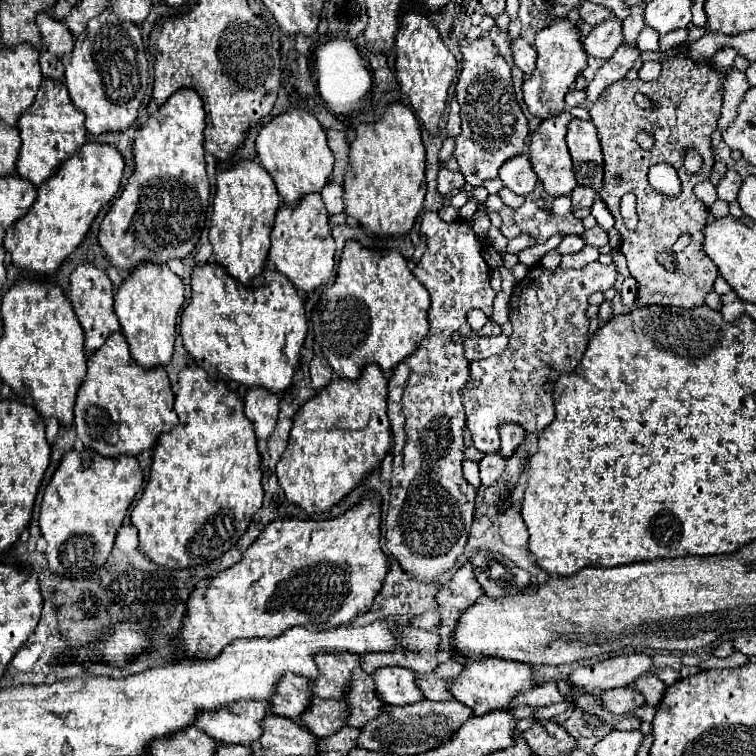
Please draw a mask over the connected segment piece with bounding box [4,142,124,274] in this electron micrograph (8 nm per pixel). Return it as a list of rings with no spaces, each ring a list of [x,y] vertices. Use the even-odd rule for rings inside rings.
[[[86,142],[78,152],[64,160],[56,172],[44,180],[38,188],[36,202],[20,220],[16,220],[4,238],[4,248],[10,250],[12,262],[18,268],[34,272],[56,272],[66,256],[82,242],[88,234],[92,220],[104,204],[108,204],[122,180],[124,158],[110,144]]]

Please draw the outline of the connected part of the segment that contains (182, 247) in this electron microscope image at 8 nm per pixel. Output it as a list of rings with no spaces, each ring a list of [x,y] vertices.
[[[184,88],[174,92],[160,108],[154,112],[148,122],[136,130],[134,134],[134,174],[128,178],[126,188],[122,194],[112,202],[110,210],[106,212],[104,220],[100,222],[98,242],[106,250],[106,256],[116,268],[130,270],[134,264],[142,260],[150,260],[156,264],[164,264],[170,258],[186,258],[200,234],[204,230],[206,212],[208,212],[208,198],[210,198],[210,184],[206,176],[206,162],[204,162],[204,102],[192,88]]]

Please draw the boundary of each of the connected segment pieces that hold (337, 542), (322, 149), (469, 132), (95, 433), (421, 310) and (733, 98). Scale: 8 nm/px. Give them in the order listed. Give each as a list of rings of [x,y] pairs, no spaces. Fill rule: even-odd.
[[[368,492],[354,508],[330,520],[280,518],[270,522],[244,552],[238,564],[212,576],[210,580],[198,582],[198,588],[190,594],[184,630],[178,640],[178,654],[182,654],[182,658],[214,658],[224,646],[238,638],[276,638],[292,626],[330,630],[332,626],[336,628],[348,624],[356,616],[368,612],[390,566],[380,548],[380,512],[380,494]]]
[[[290,108],[262,126],[256,138],[256,152],[262,166],[272,176],[284,204],[294,204],[304,194],[320,192],[334,166],[334,156],[328,148],[324,128],[308,110],[302,108]]]
[[[462,38],[458,44],[462,52],[462,72],[456,84],[456,100],[460,104],[462,132],[454,138],[454,156],[466,182],[470,186],[482,186],[484,180],[498,178],[498,168],[506,158],[522,154],[528,136],[528,120],[516,102],[510,66],[494,42],[490,38]]]
[[[114,332],[108,340],[88,356],[88,372],[78,388],[76,406],[74,406],[74,428],[78,438],[92,450],[102,456],[138,456],[142,450],[152,450],[158,436],[166,430],[172,430],[178,424],[174,412],[174,392],[170,388],[170,380],[162,366],[156,368],[142,368],[138,366],[128,350],[128,342],[124,340],[122,332]]]
[[[348,240],[338,264],[334,284],[326,286],[312,312],[312,326],[322,354],[340,378],[356,380],[370,362],[392,370],[428,332],[426,312],[430,296],[414,278],[400,250],[370,250]]]
[[[732,68],[726,74],[726,78],[724,78],[724,96],[722,96],[724,98],[722,116],[718,118],[720,130],[728,128],[728,124],[736,118],[736,110],[738,110],[738,106],[740,106],[740,102],[742,102],[742,98],[744,98],[748,88],[750,88],[748,80],[746,80],[746,76],[742,72]]]

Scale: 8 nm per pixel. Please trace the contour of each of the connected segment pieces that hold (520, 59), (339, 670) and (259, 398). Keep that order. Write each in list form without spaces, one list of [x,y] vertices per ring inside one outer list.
[[[516,38],[512,40],[512,56],[514,56],[514,64],[524,72],[524,74],[530,74],[534,72],[534,66],[536,66],[536,50],[522,38]]]
[[[318,652],[314,656],[318,666],[318,676],[310,678],[310,692],[318,698],[340,700],[346,692],[346,676],[360,666],[360,656],[352,652]]]
[[[250,388],[244,396],[244,414],[252,422],[256,438],[268,438],[278,418],[278,394],[266,388]]]

